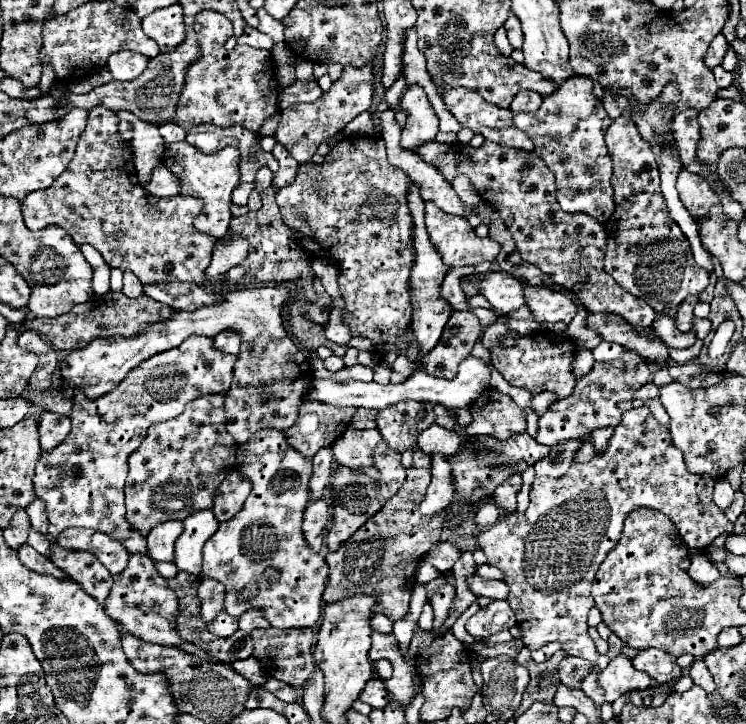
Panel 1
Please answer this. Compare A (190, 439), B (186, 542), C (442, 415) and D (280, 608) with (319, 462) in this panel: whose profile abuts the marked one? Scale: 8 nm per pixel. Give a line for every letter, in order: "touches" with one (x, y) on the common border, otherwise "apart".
A: apart
B: apart
C: apart
D: touches (310, 478)

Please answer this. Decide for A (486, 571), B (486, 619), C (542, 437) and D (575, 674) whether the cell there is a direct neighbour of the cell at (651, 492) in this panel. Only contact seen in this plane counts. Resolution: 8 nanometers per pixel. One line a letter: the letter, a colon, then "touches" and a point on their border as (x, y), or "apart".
A: touches (497, 568)
B: touches (513, 610)
C: touches (621, 417)
D: touches (583, 657)

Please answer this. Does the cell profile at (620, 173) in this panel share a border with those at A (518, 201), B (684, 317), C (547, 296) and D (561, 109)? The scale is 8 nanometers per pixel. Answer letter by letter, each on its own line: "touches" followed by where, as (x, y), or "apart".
A: touches (617, 281)
B: touches (683, 300)
C: apart
D: touches (612, 171)

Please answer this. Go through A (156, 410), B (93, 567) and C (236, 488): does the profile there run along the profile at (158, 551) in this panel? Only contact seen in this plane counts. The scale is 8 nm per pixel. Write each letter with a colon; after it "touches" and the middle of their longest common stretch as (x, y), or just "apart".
A: touches (145, 544)
B: apart
C: apart

